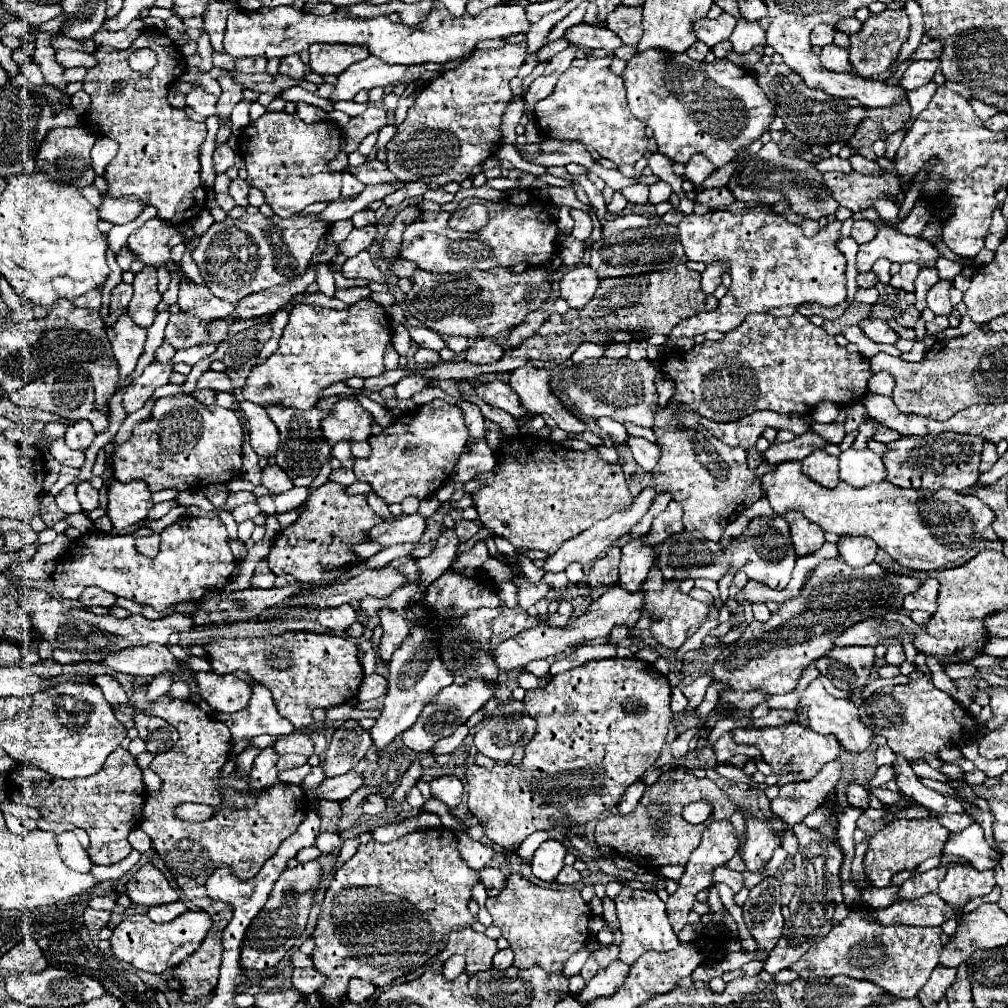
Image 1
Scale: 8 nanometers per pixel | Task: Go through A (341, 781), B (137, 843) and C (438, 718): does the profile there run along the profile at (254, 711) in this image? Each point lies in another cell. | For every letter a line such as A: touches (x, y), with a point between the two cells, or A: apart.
A: apart
B: apart
C: apart

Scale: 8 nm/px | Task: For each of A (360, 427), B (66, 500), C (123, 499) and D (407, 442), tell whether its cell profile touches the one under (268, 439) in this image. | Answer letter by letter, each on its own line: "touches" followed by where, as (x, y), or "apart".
A: apart
B: apart
C: apart
D: apart

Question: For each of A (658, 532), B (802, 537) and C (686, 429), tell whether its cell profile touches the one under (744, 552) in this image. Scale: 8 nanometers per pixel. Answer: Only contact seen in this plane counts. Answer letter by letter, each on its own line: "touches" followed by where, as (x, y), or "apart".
A: touches (669, 536)
B: touches (790, 536)
C: touches (702, 534)

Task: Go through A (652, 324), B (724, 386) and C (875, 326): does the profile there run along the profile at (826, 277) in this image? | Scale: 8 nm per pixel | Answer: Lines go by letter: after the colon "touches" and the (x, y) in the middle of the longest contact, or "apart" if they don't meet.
A: touches (692, 315)
B: touches (744, 319)
C: apart

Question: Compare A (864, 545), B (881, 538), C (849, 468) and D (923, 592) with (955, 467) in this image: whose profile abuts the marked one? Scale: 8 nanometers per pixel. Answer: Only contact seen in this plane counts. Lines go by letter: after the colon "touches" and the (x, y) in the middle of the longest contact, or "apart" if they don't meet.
A: apart
B: touches (923, 488)
C: touches (884, 467)
D: apart

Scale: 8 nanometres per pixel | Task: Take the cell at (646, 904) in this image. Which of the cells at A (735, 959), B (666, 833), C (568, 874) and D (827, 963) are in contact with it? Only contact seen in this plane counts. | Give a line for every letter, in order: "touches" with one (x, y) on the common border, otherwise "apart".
A: apart
B: apart
C: apart
D: apart

